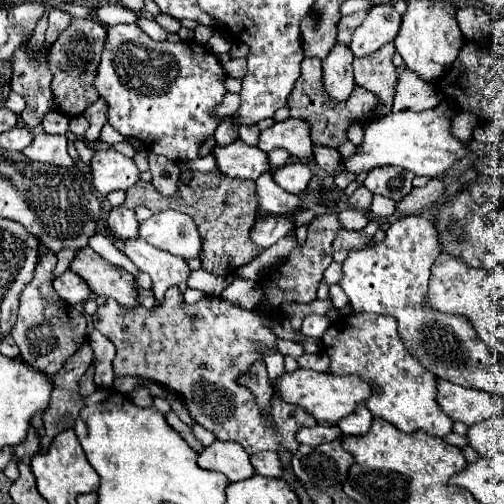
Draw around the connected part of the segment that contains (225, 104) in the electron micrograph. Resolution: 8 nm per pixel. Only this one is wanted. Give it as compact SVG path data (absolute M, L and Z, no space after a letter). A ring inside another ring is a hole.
M224 94L224 98L222 98L222 102L212 110L212 116L216 116L216 118L224 118L224 116L234 116L236 114L236 110L238 110L238 106L240 106L240 96L238 94Z

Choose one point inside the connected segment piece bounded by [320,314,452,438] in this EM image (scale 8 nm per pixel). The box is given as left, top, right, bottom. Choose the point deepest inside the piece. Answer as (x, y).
(368, 345)

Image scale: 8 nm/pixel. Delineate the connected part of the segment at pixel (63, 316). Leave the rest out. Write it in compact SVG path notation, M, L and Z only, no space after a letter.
M56 254L40 258L34 280L20 294L18 320L12 328L12 338L20 348L20 356L26 364L34 366L44 374L56 374L60 366L78 350L80 342L86 342L86 316L80 308L64 304L62 298L56 298L56 292L50 284L50 274L56 264Z

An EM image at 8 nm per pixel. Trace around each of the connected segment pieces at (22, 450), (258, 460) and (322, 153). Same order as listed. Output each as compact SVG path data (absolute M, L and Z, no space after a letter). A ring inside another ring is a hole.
M30 426L28 436L18 446L12 446L12 454L16 458L20 458L20 456L32 456L32 454L36 454L36 450L38 450L38 436L36 436L34 428Z
M256 452L250 456L250 462L252 462L256 474L260 474L260 476L266 476L266 478L282 476L280 458L276 458L276 452Z
M314 146L314 160L328 174L338 174L340 172L340 160L342 160L342 156L334 148Z

